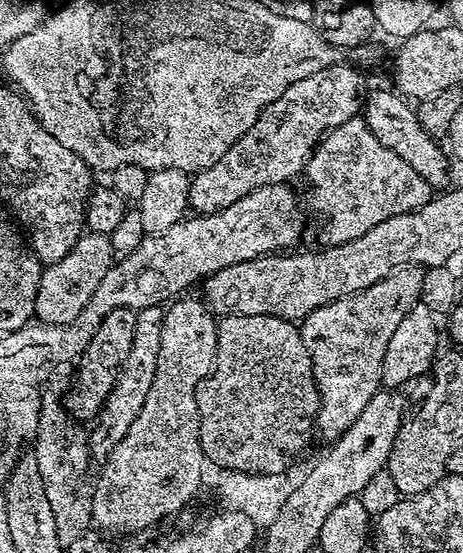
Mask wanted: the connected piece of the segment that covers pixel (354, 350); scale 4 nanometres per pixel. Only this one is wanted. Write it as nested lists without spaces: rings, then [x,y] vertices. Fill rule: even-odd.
[[[404,265],[363,291],[340,297],[311,311],[300,322],[301,338],[307,343],[321,396],[315,429],[318,434],[321,432],[325,443],[339,440],[382,388],[383,355],[387,355],[387,343],[391,343],[391,335],[395,335],[395,327],[399,327],[403,315],[422,300],[426,280],[427,273],[422,266]]]

